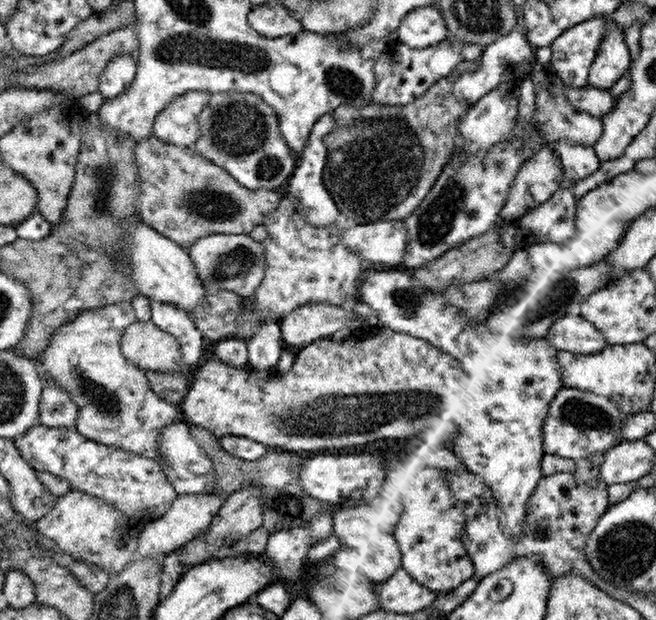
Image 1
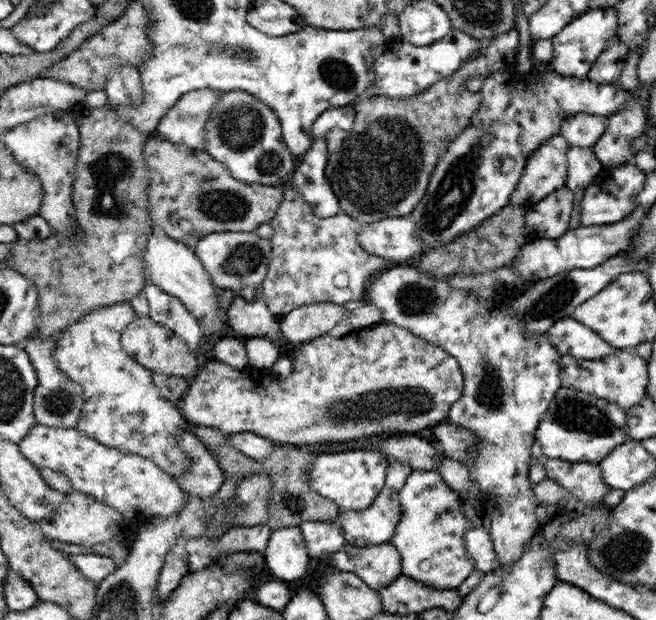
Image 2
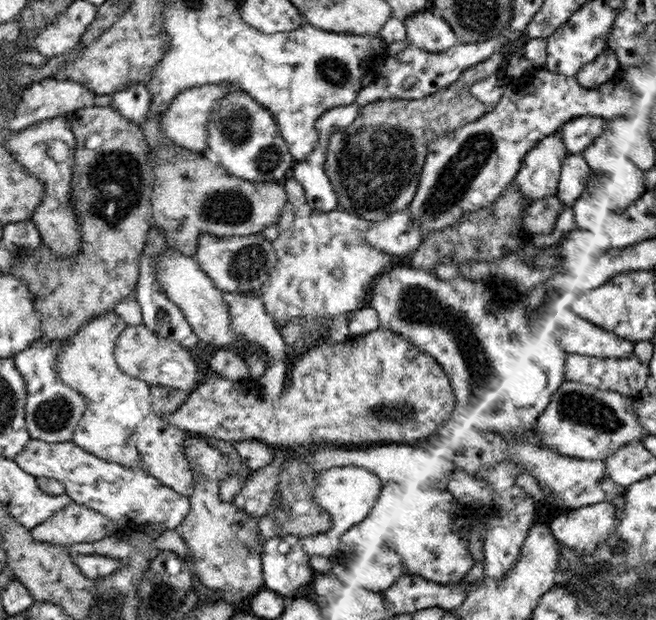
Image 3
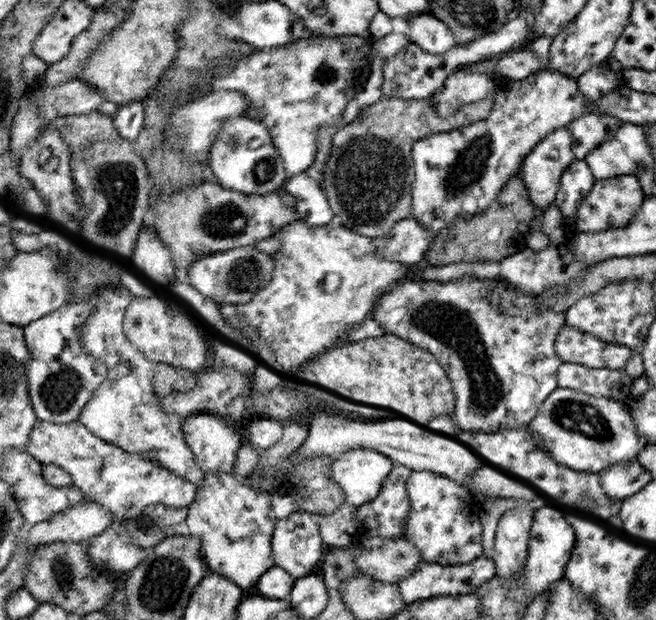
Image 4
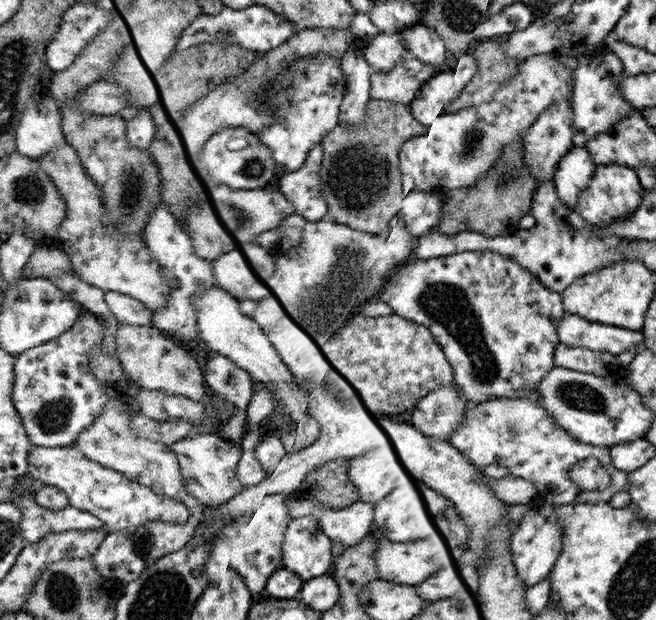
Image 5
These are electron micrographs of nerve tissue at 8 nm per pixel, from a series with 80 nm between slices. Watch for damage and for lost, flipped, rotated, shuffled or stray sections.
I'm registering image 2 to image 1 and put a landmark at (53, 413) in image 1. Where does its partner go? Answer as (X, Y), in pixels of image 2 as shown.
(56, 410)

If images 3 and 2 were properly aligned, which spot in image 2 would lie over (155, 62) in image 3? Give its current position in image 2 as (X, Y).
(156, 64)

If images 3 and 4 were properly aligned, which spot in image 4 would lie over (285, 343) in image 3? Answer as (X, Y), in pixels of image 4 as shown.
(280, 350)

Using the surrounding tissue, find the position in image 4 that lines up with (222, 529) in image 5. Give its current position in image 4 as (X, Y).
(221, 508)

